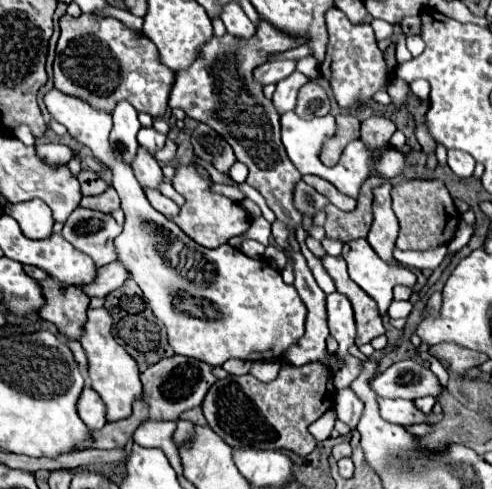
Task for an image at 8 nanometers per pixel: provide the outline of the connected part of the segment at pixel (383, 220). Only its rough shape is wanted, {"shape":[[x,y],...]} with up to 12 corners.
{"shape":[[390,181],[376,187],[370,247],[394,265],[398,219],[390,203]]}

